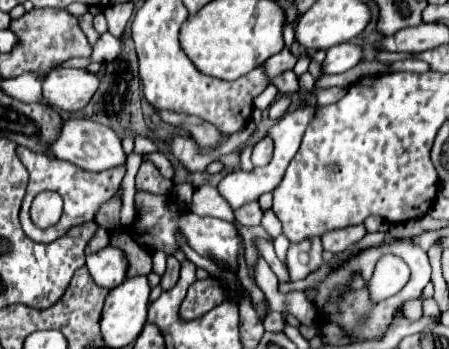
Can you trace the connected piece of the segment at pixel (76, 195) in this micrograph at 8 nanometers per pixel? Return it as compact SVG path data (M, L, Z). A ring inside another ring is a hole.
M18 146L18 156L20 156L20 160L24 162L24 166L30 172L28 190L26 190L26 196L24 196L24 202L22 202L22 210L20 210L20 222L22 222L24 232L34 242L44 242L44 244L64 236L72 226L84 224L88 220L94 220L94 216L98 214L100 206L104 202L108 202L116 194L116 190L118 190L118 186L120 186L120 182L122 182L122 178L126 174L126 164L122 164L120 168L104 170L104 172L82 172L82 168L76 168L74 164L68 164L66 160L50 158L44 152L32 152L30 148L24 148L24 146ZM42 190L56 190L64 198L64 214L62 214L60 222L50 226L50 228L46 228L46 230L36 228L32 224L32 220L30 220L30 204L32 204L34 196L38 192L42 192Z

